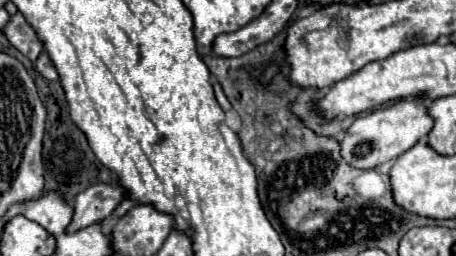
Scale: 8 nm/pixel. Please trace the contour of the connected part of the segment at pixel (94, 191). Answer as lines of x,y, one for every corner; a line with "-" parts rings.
98,182
80,192
74,200
74,218
68,232
76,232
88,224
102,222
122,202
126,190
118,182

